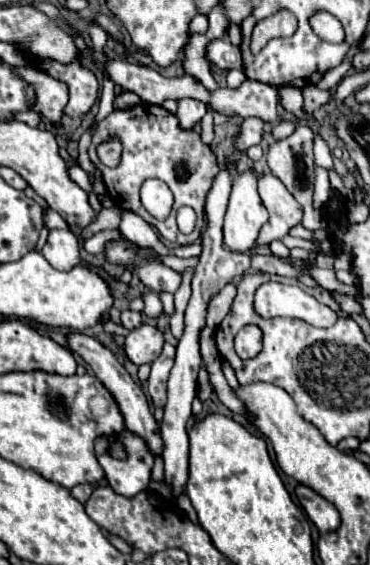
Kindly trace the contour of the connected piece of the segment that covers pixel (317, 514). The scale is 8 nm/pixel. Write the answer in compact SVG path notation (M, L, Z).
M304 484L296 486L296 496L298 496L302 508L306 510L308 518L316 524L316 528L320 532L330 532L330 530L338 528L340 514L326 498L322 498L320 494L316 494L312 488L308 488Z

